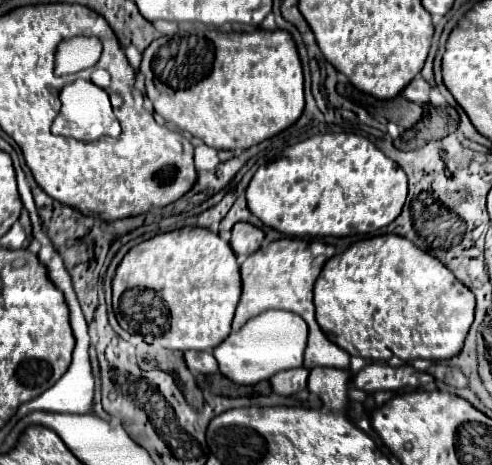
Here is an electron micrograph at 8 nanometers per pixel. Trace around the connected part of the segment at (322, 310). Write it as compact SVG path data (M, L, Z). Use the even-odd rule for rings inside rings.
M377 235L353 243L349 249L327 261L315 281L315 309L317 323L327 339L343 347L349 355L371 361L387 361L391 357L399 357L405 363L415 359L443 361L461 351L473 323L475 297L439 259L417 249L409 243L409 239L401 239L397 235Z

